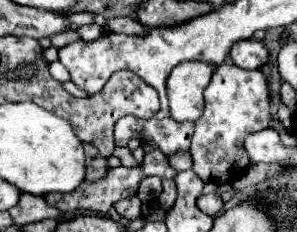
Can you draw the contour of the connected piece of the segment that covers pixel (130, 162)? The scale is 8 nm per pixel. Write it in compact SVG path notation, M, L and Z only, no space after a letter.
M128 147L118 148L113 151L113 155L119 158L121 165L125 167L138 166L138 162L134 159L132 151Z

